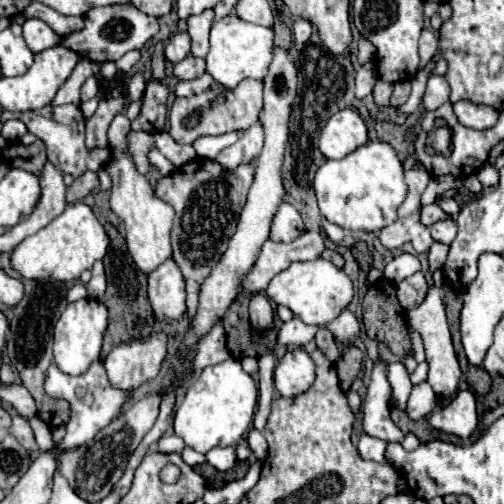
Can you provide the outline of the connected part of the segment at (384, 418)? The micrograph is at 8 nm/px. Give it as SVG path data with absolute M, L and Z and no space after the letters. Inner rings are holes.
M379 360L371 372L371 384L367 386L367 396L363 400L363 430L385 442L401 442L405 436L391 420L389 402L391 384L387 380L387 364Z

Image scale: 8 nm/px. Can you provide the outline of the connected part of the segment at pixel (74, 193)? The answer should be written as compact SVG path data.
M85 172L81 174L69 188L67 188L67 202L77 202L83 200L95 186L99 186L99 176L97 172Z

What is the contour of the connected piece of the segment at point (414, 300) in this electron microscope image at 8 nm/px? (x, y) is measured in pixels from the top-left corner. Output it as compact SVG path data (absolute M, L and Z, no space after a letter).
M417 272L409 278L405 278L401 284L397 284L397 298L403 310L413 310L417 308L417 304L421 304L421 300L425 300L425 292L427 292L429 284L423 276L423 272Z

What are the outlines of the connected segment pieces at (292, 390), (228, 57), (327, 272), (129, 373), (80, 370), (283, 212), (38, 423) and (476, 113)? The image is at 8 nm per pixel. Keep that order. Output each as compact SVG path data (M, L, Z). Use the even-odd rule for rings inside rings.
M303 348L287 352L275 368L275 388L285 398L295 398L315 382L315 364Z
M229 14L223 20L215 22L211 28L211 48L209 54L205 56L207 72L213 76L215 82L219 82L225 88L235 88L245 78L263 80L273 60L273 46L275 46L273 28L249 24L241 20L237 14Z
M315 258L309 262L291 264L287 270L279 272L271 280L265 294L275 304L283 304L283 306L291 308L291 312L295 316L299 316L305 324L323 326L323 324L329 324L331 320L335 320L351 304L355 288L353 288L351 278L341 268L337 268L331 260Z
M151 332L147 338L115 344L103 364L113 386L135 390L145 380L151 380L159 374L165 354L167 334Z
M83 298L79 302L73 302L65 308L61 314L59 322L55 324L55 346L53 346L53 356L55 356L55 366L69 374L69 376L79 376L89 370L89 366L99 360L101 356L101 344L103 344L103 334L107 328L107 308L99 300L93 298Z
M283 202L279 206L279 210L275 212L269 238L273 242L293 242L303 232L305 232L305 226L303 226L303 220L301 220L299 212L291 204Z
M39 416L31 418L31 420L29 420L29 424L31 424L31 428L33 428L33 434L35 434L35 442L37 442L37 446L39 446L41 450L49 450L49 448L53 448L51 426L49 426L49 424L45 424Z
M461 100L461 102L453 104L453 110L463 126L469 126L475 130L491 128L499 116L499 112L495 108L489 108L485 104L475 104L471 100Z

